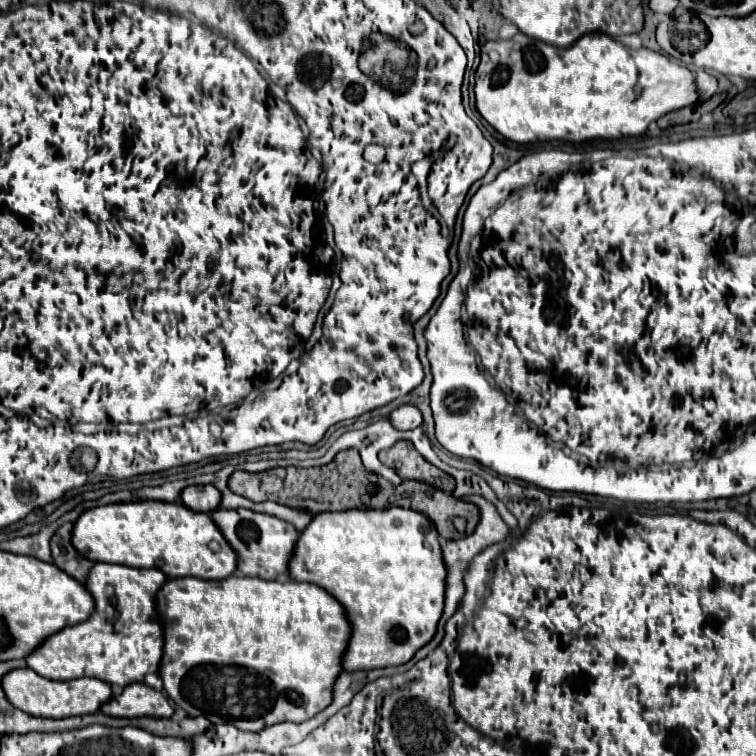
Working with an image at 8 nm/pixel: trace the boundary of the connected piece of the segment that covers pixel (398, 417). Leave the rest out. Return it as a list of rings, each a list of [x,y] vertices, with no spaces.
[[[400,406],[394,412],[390,412],[390,424],[396,430],[412,430],[422,424],[422,414],[416,406]]]

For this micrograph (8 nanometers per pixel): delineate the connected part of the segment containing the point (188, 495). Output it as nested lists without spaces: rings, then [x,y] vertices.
[[[188,486],[180,494],[180,500],[184,506],[196,512],[214,512],[220,508],[222,494],[214,486]]]

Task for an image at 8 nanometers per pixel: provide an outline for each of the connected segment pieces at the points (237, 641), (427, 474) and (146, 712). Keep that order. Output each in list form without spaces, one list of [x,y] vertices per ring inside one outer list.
[[[230,576],[226,580],[202,580],[202,578],[172,578],[164,584],[164,588],[158,592],[156,598],[158,612],[164,620],[164,658],[160,662],[160,678],[164,680],[164,690],[168,692],[170,700],[188,712],[188,716],[206,716],[212,720],[212,724],[232,724],[240,730],[248,732],[260,732],[272,724],[278,722],[304,722],[314,718],[318,712],[328,708],[332,704],[334,694],[334,682],[338,674],[342,672],[342,658],[348,648],[350,636],[352,636],[352,624],[346,616],[344,606],[328,594],[324,588],[308,584],[308,582],[268,582],[262,578],[248,578],[248,576]]]
[[[396,442],[388,452],[384,464],[394,466],[394,470],[404,478],[404,480],[422,480],[428,482],[444,492],[454,492],[454,478],[442,472],[440,468],[428,464],[416,448],[408,442]]]
[[[130,684],[122,694],[104,704],[102,712],[114,718],[170,718],[174,714],[174,706],[168,696],[154,688],[146,684]]]

